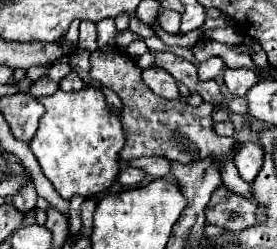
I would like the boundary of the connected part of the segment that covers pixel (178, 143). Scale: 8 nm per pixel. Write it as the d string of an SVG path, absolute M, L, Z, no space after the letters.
M113 47L109 51L93 51L91 53L91 71L89 77L95 81L101 81L101 85L109 87L119 95L123 101L123 127L127 133L127 143L121 151L121 161L129 163L131 159L149 157L149 155L163 155L167 159L179 161L179 163L193 163L197 159L213 157L215 163L219 163L219 171L223 171L221 181L227 187L227 191L247 197L255 201L251 185L243 183L239 179L239 171L233 163L233 137L219 137L213 129L213 103L203 101L199 107L189 107L181 101L169 101L159 99L159 95L151 93L151 89L143 83L143 69L127 55L115 51Z

